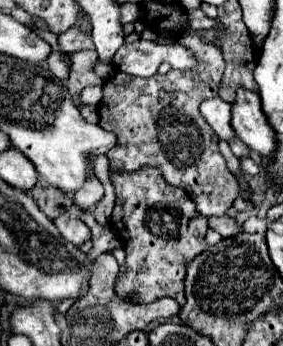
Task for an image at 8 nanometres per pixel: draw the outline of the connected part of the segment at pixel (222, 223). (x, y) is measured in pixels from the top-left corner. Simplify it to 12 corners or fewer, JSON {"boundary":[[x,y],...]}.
{"boundary":[[228,215],[208,217],[208,227],[232,237],[240,227]]}

